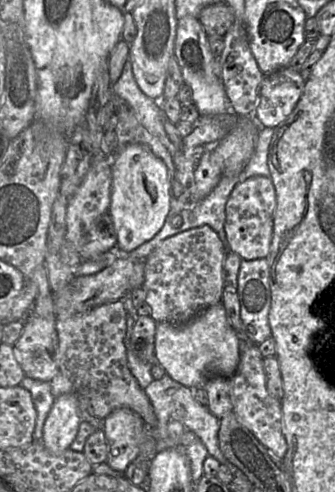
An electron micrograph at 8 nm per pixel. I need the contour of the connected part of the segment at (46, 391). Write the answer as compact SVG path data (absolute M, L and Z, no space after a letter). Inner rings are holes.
M25 376L20 385L30 392L37 414L33 439L42 440L44 423L55 399L51 392L50 382Z

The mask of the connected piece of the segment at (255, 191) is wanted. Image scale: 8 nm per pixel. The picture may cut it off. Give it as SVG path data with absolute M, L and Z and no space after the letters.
M253 176L238 182L225 208L224 230L229 250L245 260L266 258L273 234L275 208L276 193L270 177Z

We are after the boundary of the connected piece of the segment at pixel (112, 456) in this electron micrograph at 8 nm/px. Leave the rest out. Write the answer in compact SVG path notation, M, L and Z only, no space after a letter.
M128 408L116 409L103 420L108 445L106 463L112 469L125 472L139 455L146 427L141 417Z

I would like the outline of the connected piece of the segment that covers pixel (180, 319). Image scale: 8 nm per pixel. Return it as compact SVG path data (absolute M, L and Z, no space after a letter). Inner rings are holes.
M203 225L200 227L192 228L173 236L164 239L158 247L156 247L145 259L145 270L144 270L144 281L141 288L146 294L145 302L151 308L150 316L156 323L167 322L172 325L183 325L193 319L200 312L206 308L215 305L222 300L223 292L223 261L225 257L224 246L218 236L218 234L208 225Z

